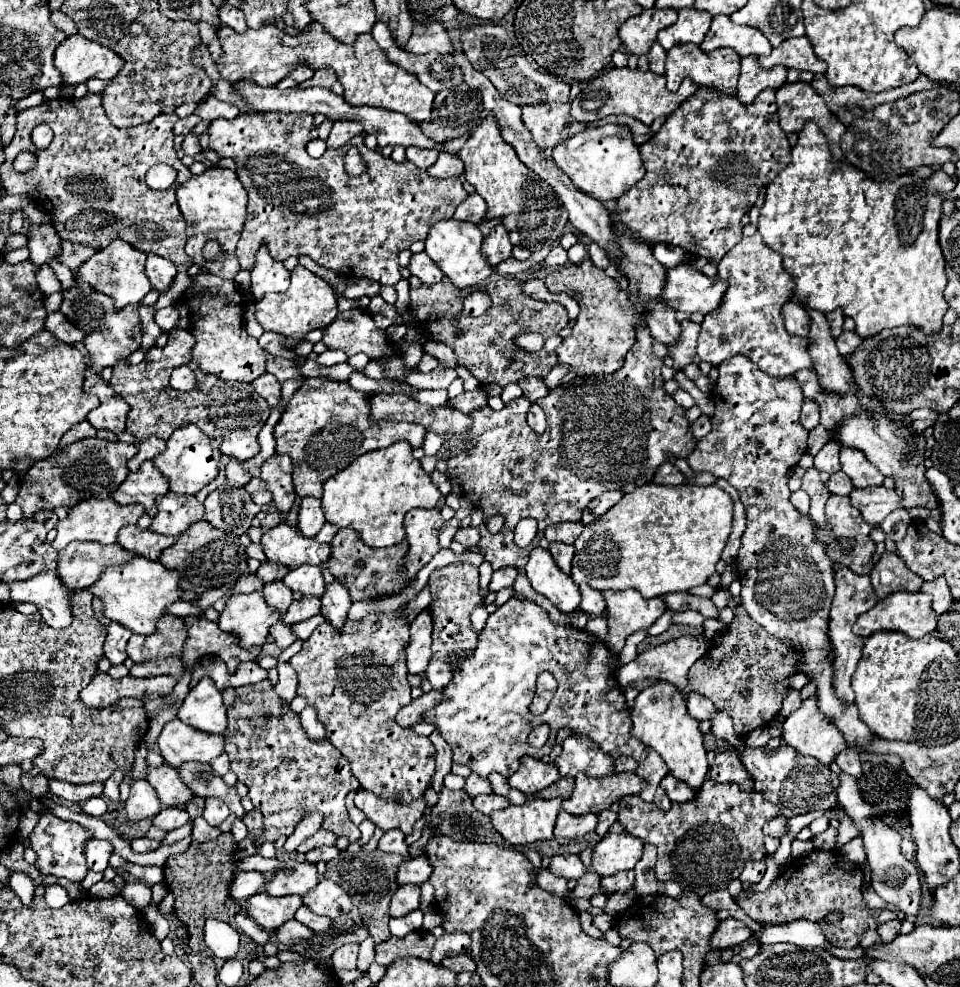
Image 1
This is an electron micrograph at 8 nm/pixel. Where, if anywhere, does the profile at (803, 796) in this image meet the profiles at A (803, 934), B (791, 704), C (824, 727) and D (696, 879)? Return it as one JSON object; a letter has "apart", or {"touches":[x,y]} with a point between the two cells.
{"A":"apart","B":"apart","C":{"touches":[805,754]},"D":{"touches":[768,800]}}

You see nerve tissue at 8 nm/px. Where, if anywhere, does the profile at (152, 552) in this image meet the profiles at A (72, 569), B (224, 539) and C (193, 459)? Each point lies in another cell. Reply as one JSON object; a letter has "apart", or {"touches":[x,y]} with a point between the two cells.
{"A":{"touches":[124,548]},"B":{"touches":[166,548]},"C":"apart"}

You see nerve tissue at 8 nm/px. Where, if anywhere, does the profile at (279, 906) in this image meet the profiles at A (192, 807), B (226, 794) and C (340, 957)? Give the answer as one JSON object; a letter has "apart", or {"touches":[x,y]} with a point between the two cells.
{"A":"apart","B":"apart","C":"apart"}

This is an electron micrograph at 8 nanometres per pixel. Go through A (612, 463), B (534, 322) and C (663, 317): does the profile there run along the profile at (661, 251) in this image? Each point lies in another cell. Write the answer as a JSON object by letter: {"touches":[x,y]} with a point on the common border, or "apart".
{"A":{"touches":[658,260]},"B":"apart","C":"apart"}

